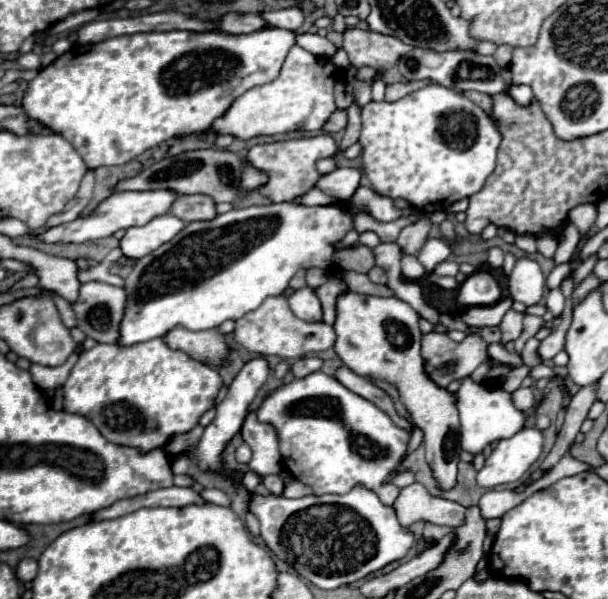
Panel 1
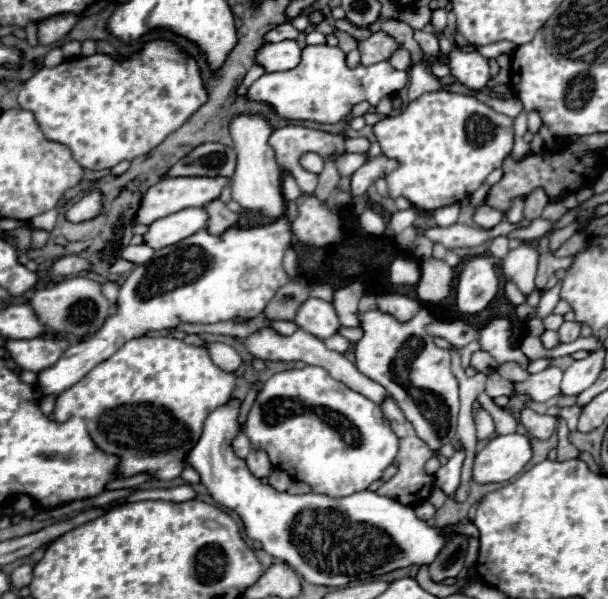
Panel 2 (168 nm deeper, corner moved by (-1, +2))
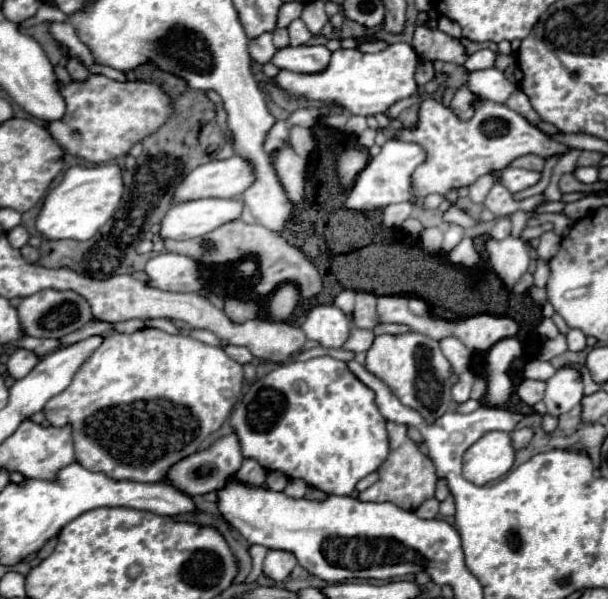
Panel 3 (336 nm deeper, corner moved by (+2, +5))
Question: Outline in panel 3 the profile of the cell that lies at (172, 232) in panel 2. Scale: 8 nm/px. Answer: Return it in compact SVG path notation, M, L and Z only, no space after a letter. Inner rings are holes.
M197 199L197 201L185 201L175 205L163 219L159 235L163 239L191 239L191 237L201 237L203 233L209 233L211 229L217 229L219 225L225 225L227 221L239 221L241 211L245 203L243 199Z

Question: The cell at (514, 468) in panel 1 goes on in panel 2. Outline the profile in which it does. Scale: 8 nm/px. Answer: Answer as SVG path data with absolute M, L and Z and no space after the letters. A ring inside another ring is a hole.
M526 434L492 438L474 458L472 478L480 484L508 482L518 476L532 458L532 444Z

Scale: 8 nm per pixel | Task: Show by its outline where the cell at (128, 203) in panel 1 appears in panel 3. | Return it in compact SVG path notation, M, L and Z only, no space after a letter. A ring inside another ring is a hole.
M239 155L199 165L175 187L175 203L203 197L239 197L255 183L251 163Z

